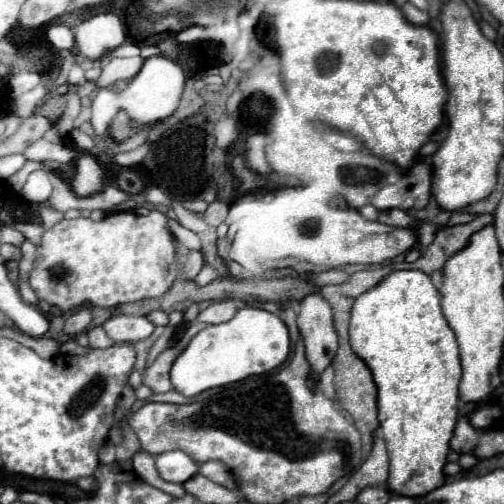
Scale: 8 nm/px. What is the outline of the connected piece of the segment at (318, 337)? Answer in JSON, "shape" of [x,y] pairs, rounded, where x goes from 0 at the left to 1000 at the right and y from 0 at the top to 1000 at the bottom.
{"shape":[[[611,583],[595,599],[591,651],[607,679],[607,710],[615,718],[615,762],[655,722],[671,694],[671,671],[659,643],[659,611],[635,583]]]}

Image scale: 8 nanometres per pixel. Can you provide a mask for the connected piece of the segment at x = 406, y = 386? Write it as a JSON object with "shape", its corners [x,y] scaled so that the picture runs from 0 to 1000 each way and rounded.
{"shape":[[[782,536],[742,571],[706,591],[690,663],[698,698],[734,730],[750,770],[750,857],[758,857],[774,905],[770,968],[802,984],[829,984],[829,976],[869,968],[869,960],[881,960],[877,929],[885,921],[893,865],[909,829],[909,762],[917,746],[909,683],[877,623],[873,579],[853,548],[833,536]]]}

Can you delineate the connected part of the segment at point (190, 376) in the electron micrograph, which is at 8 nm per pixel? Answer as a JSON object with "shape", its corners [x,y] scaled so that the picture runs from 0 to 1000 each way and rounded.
{"shape":[[[480,607],[464,631],[440,643],[409,647],[357,698],[337,730],[337,758],[365,786],[389,786],[413,770],[448,766],[504,742],[556,726],[575,698],[575,667],[567,643],[540,619]]]}

